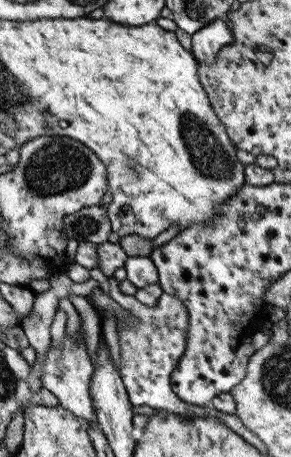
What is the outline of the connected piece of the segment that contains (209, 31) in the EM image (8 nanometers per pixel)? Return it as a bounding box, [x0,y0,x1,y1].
[190,17,233,66]

